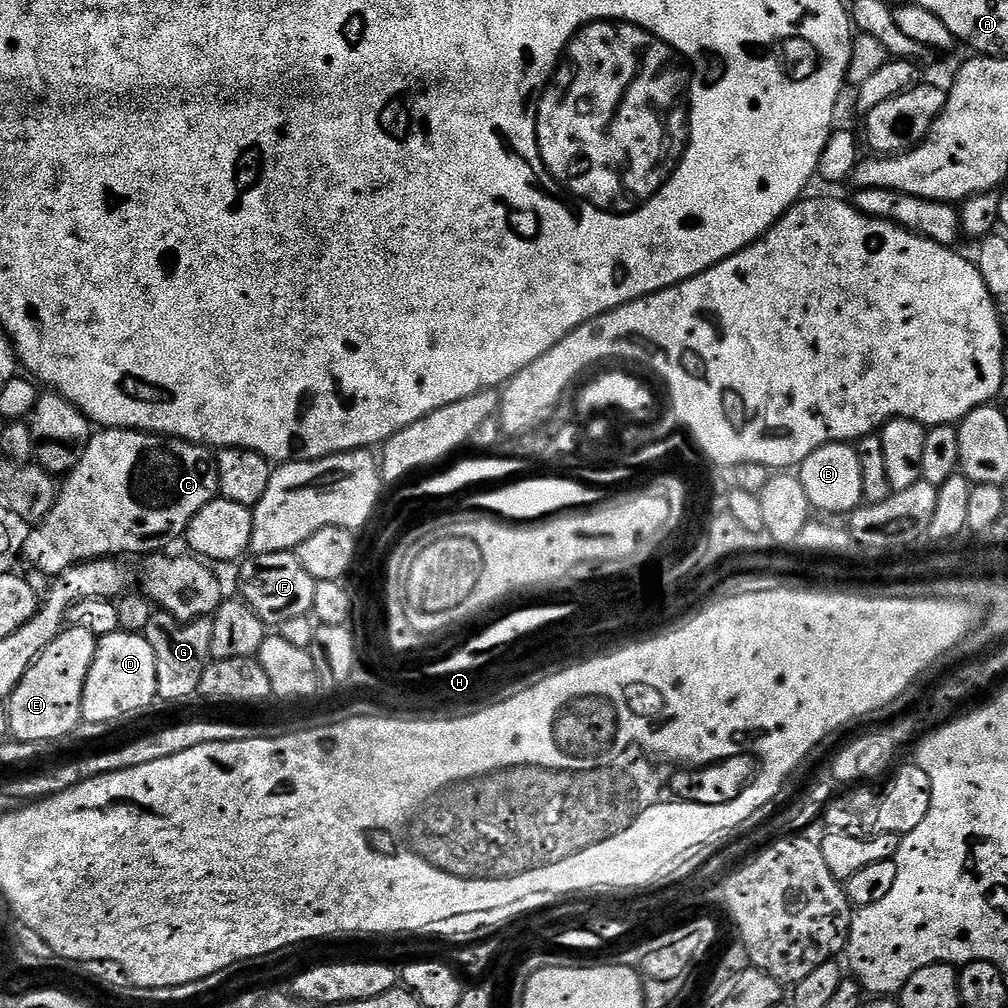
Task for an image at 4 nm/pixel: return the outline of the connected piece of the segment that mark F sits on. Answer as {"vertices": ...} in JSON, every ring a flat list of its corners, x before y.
{"vertices":[[295,551,252,554,240,566,239,595,255,609,265,625,278,626,290,618,306,616,313,611,317,581,310,570,302,566]]}

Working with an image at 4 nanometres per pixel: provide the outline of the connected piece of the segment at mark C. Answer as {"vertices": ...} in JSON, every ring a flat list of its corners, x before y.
{"vertices":[[106,428,93,433,83,458,65,477,50,514,35,525,24,540,24,552,40,564,48,578,55,578,85,560,132,554,152,554,187,531,194,514,217,499,220,490,215,451,181,436,140,432,130,428]]}

